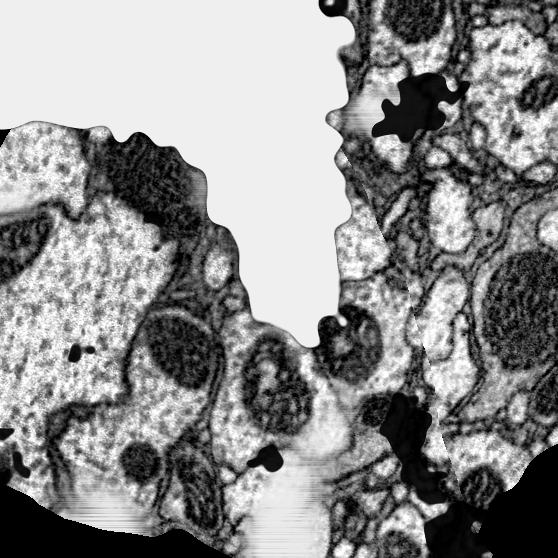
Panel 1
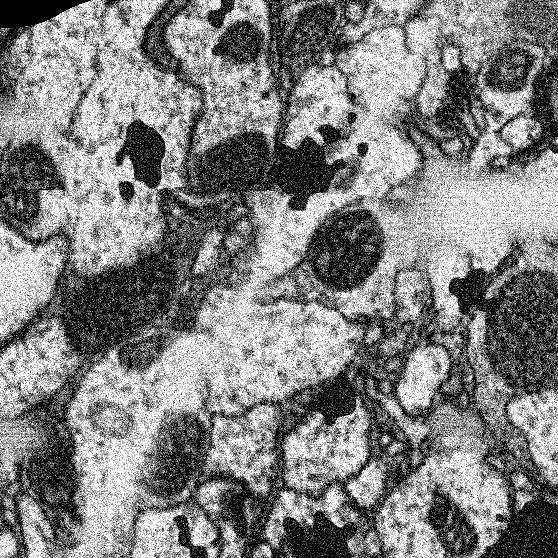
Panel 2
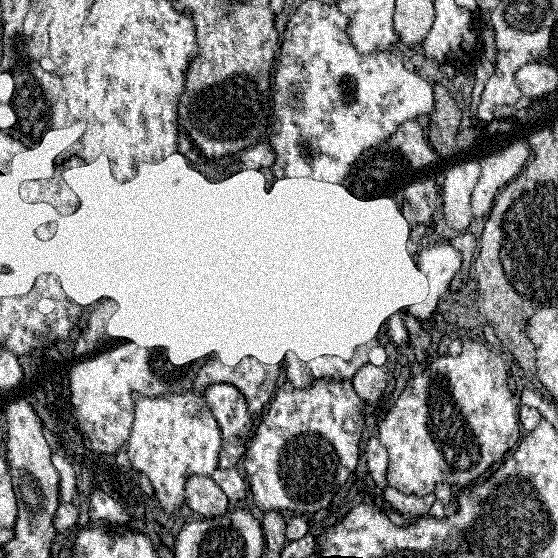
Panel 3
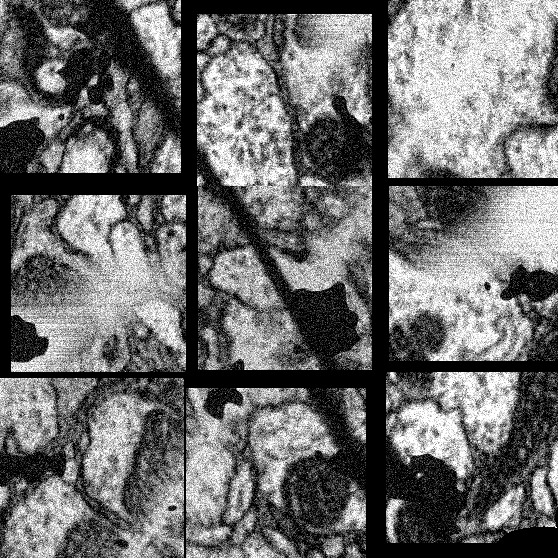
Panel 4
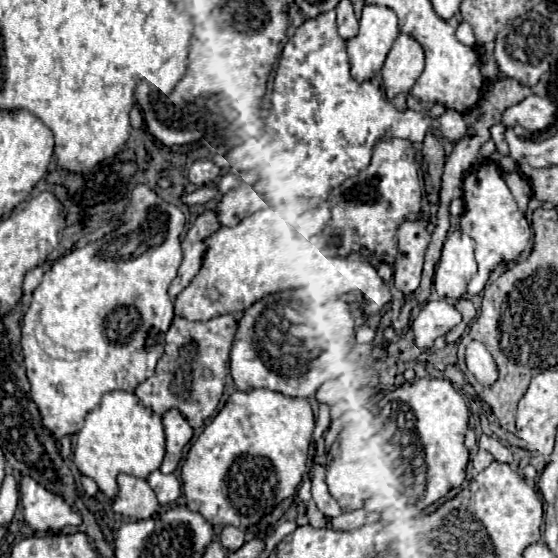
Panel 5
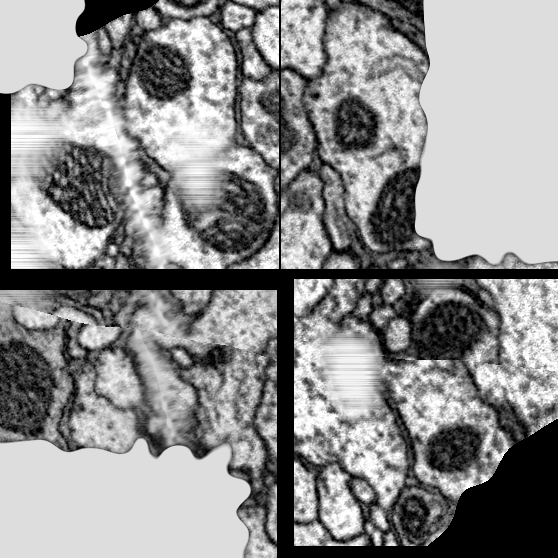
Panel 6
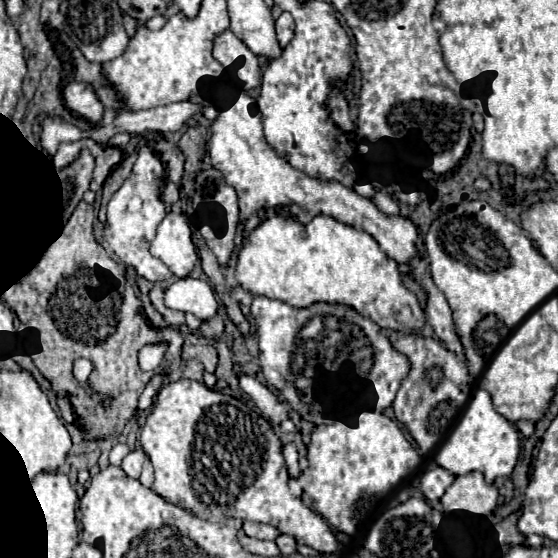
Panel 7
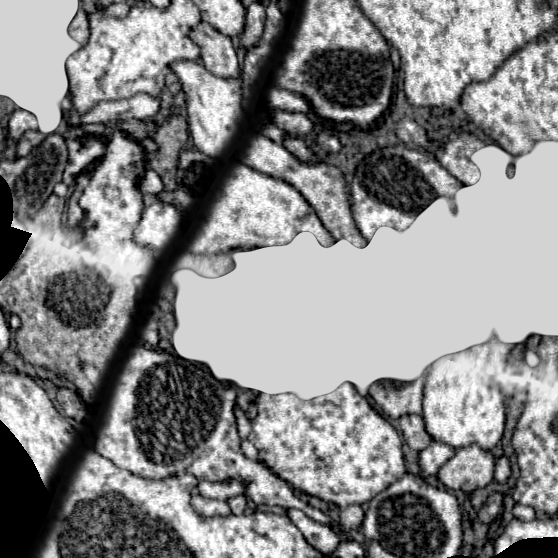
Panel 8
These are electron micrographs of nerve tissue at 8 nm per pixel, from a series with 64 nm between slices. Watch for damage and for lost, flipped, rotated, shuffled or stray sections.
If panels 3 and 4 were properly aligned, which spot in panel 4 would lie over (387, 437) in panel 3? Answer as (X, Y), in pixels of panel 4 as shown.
(225, 467)

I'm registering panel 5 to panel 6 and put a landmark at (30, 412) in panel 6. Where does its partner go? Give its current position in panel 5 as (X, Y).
(545, 291)

